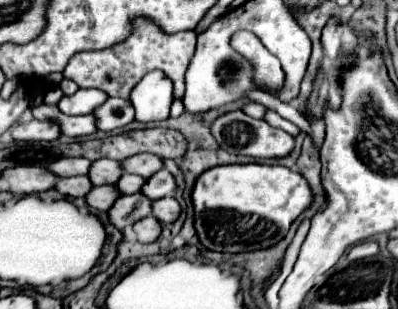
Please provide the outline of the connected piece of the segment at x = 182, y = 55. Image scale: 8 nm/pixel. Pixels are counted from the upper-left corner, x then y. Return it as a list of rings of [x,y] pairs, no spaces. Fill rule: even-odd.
[[[138,17],[132,21],[132,33],[102,51],[89,51],[76,53],[66,69],[64,77],[74,81],[80,89],[96,87],[104,91],[110,97],[124,97],[128,99],[132,87],[142,79],[146,71],[160,69],[174,81],[174,97],[184,95],[184,73],[192,61],[196,47],[196,33],[194,31],[180,31],[180,33],[164,33],[152,19]]]

